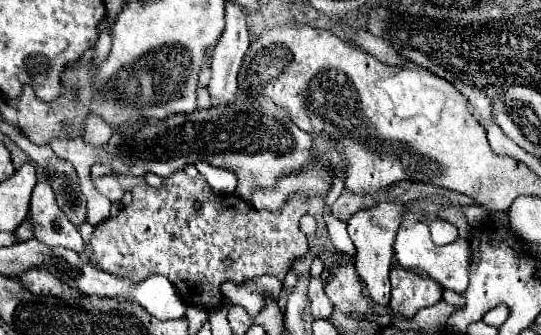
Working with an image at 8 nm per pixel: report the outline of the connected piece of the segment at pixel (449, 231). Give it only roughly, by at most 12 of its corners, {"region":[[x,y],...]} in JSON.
{"region":[[438,218],[426,220],[434,244],[450,244],[458,228]]}

